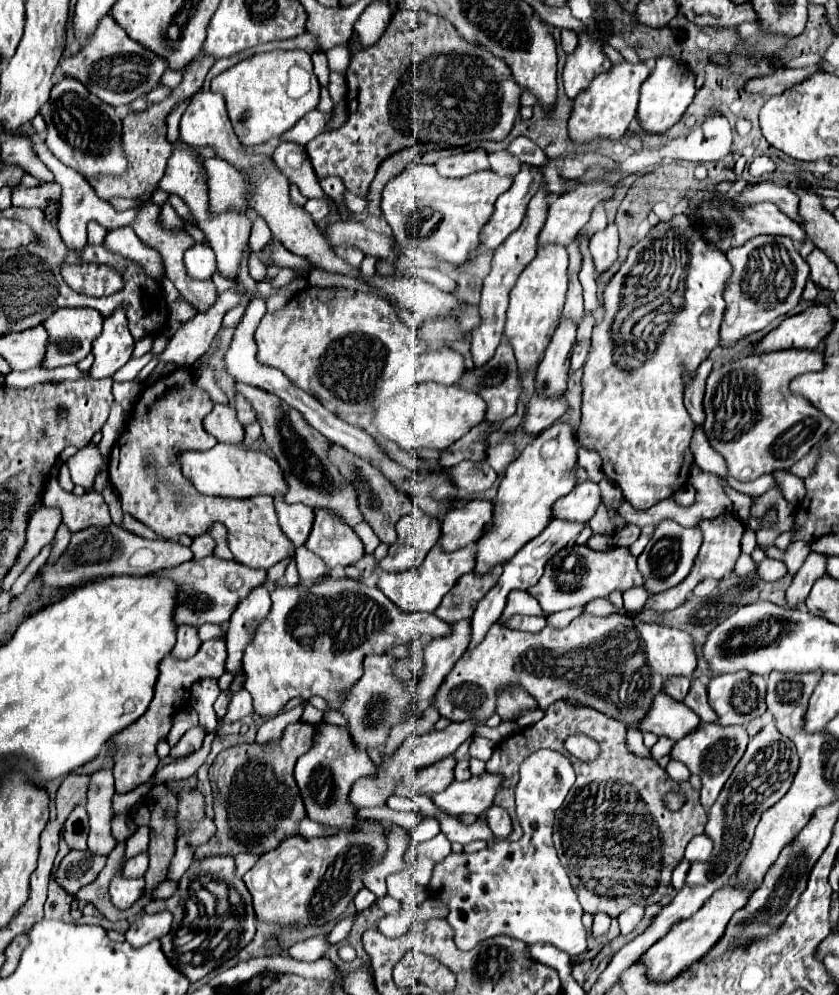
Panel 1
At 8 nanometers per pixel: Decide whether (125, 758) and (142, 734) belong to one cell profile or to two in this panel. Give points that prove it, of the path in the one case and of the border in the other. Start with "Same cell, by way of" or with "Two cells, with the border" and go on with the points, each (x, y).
Same cell, by way of (136, 748)

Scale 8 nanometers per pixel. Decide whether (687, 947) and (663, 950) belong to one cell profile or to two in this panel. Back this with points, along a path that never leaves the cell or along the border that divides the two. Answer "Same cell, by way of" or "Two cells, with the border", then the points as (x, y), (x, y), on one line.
Same cell, by way of (675, 947)

